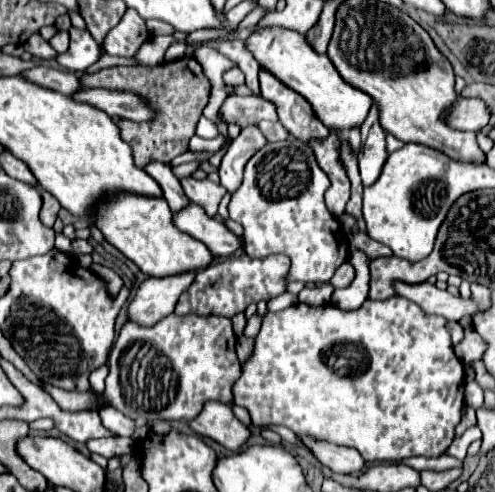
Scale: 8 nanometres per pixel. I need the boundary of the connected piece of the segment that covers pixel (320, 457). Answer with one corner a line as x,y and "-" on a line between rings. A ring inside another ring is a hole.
300,436
304,444
314,452
316,460
328,466
336,474
356,474
364,470
364,458
358,454
358,450
348,448
348,446
336,446
328,442
314,442
308,436

